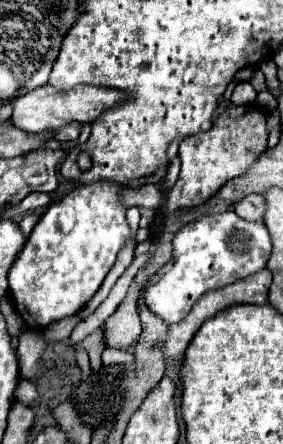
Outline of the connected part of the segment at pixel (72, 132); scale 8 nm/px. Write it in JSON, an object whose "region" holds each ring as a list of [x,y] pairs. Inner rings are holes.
{"region":[[[69,123],[69,125],[61,127],[61,129],[57,129],[57,131],[55,131],[55,137],[57,137],[59,141],[75,141],[75,139],[79,137],[79,133],[81,133],[79,123]]]}

